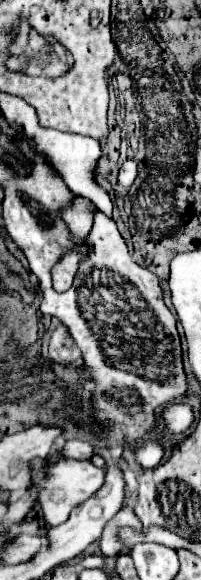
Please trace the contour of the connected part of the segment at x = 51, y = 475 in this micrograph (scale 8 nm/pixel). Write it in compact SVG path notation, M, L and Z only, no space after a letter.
M36 459L30 463L30 487L38 491L38 503L42 509L42 521L46 525L60 525L68 519L70 511L86 501L92 493L102 487L102 469L96 467L92 461L78 461L78 459Z

